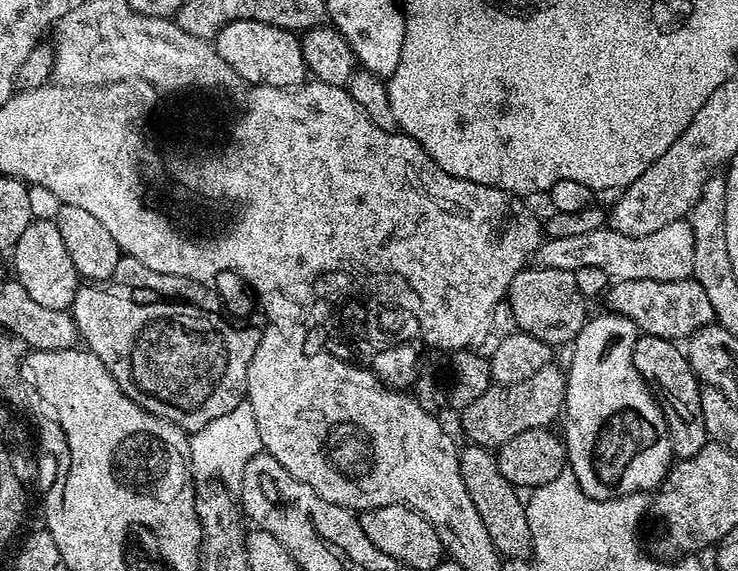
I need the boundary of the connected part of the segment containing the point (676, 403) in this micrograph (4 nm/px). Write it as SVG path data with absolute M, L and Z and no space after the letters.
M641 335L634 346L632 359L638 374L652 389L652 395L660 404L662 414L666 418L666 426L670 430L673 457L685 460L698 450L702 450L710 442L706 422L702 422L701 381L696 378L696 371L690 366L685 349L679 343Z

